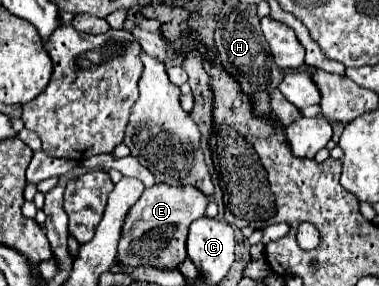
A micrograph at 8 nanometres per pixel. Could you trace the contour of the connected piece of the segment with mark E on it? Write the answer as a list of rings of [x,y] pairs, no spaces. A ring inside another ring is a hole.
[[[154,184],[144,190],[140,200],[128,212],[120,242],[118,242],[118,266],[154,266],[154,268],[178,268],[186,260],[184,242],[188,238],[190,224],[204,216],[210,196],[204,196],[198,188],[192,186],[168,186]]]

